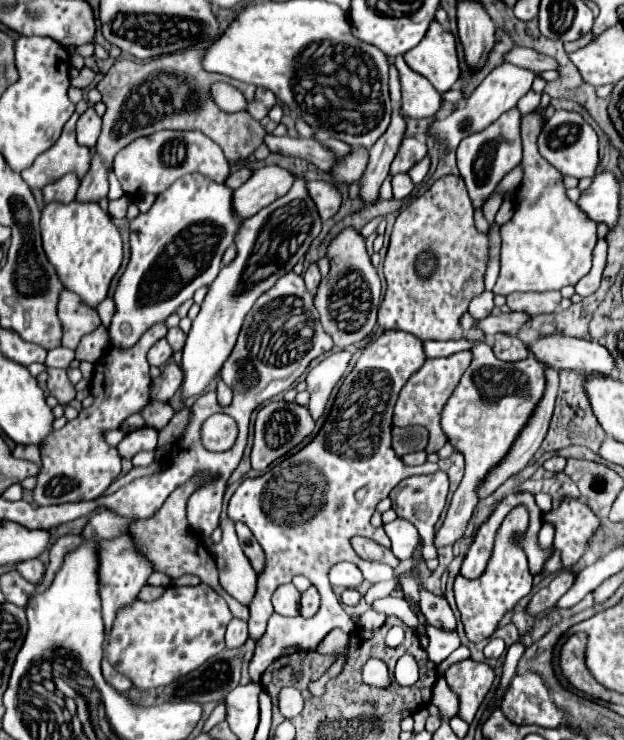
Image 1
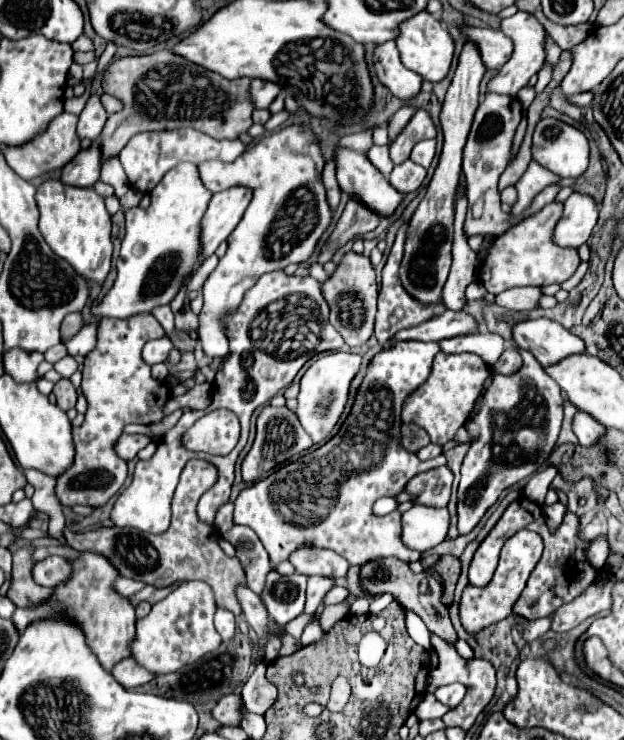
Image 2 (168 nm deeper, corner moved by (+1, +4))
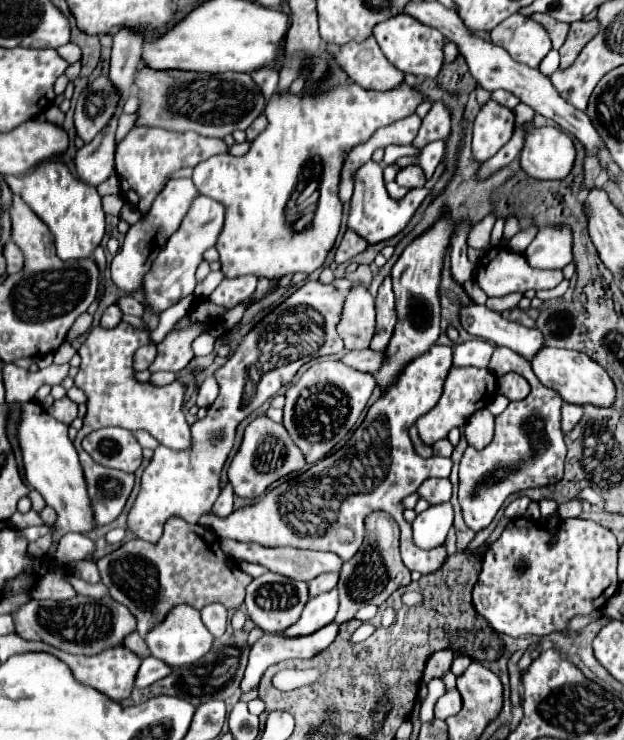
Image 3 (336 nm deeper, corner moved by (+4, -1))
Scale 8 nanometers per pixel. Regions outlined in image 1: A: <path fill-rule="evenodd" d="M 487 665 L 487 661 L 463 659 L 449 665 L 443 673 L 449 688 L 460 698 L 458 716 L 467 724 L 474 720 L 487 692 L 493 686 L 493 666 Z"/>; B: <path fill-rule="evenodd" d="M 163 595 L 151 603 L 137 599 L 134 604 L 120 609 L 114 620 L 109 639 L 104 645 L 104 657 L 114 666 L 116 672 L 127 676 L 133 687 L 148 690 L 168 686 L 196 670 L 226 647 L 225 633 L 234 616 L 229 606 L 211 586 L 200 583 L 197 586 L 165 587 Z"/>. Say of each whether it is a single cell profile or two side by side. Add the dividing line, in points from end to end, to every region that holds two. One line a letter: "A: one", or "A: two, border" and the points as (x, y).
A: one
B: one

